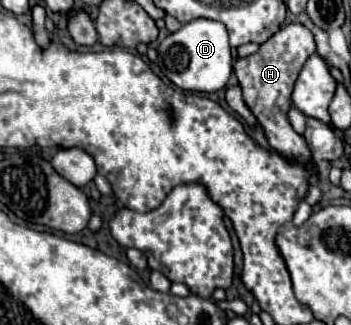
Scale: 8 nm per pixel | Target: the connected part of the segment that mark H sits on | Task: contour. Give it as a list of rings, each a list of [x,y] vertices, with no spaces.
[[[294,22],[294,24],[282,26],[276,34],[272,34],[272,38],[268,38],[256,54],[238,58],[234,64],[238,82],[244,92],[244,102],[258,118],[270,146],[276,152],[298,160],[300,164],[314,164],[314,158],[312,158],[312,152],[310,152],[304,136],[294,132],[294,128],[290,126],[286,112],[292,106],[290,94],[292,94],[294,82],[298,78],[298,72],[302,70],[306,58],[314,52],[316,52],[316,44],[314,44],[312,32],[308,28],[304,28],[300,22]]]

